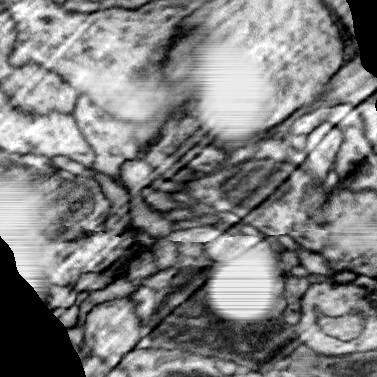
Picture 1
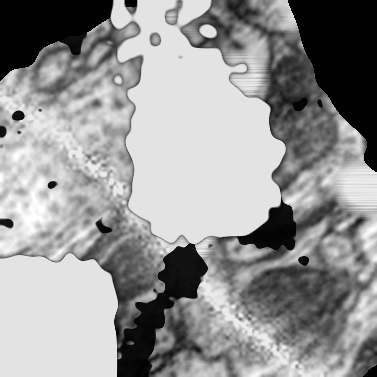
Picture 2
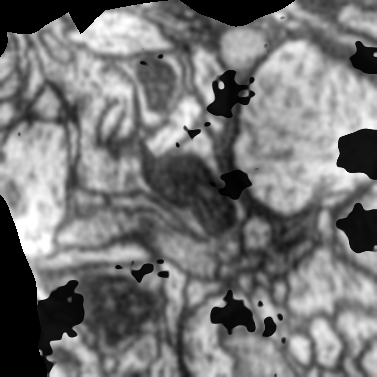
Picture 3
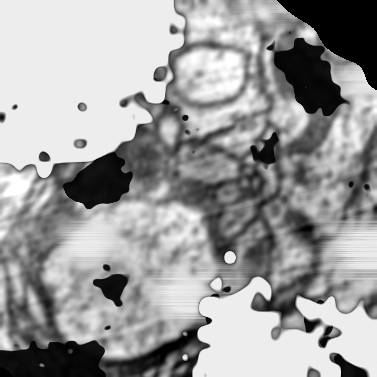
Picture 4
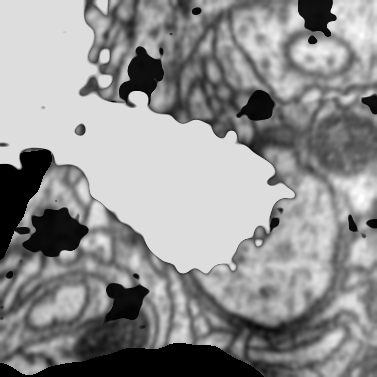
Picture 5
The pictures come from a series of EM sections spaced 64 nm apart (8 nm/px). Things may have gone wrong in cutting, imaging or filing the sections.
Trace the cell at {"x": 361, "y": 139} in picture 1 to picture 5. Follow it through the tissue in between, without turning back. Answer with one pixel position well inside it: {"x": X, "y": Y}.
{"x": 122, "y": 341}

